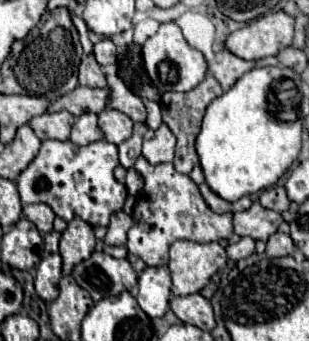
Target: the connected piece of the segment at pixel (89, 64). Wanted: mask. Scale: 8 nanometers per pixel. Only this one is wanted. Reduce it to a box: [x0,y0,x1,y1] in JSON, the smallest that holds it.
[80,55,106,87]

